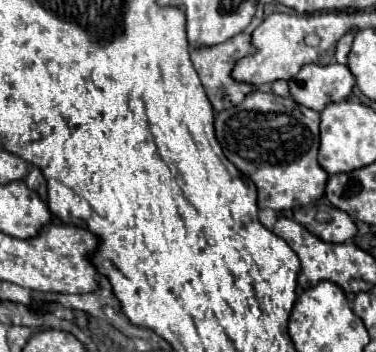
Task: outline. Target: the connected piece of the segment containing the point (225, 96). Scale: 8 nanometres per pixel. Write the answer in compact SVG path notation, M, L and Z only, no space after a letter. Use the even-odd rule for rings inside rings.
M237 33L235 37L227 39L225 43L219 43L219 45L213 45L213 47L193 47L191 49L191 61L195 65L195 71L205 87L205 93L213 105L215 111L223 111L223 109L229 109L229 107L235 107L237 103L241 103L245 99L245 95L249 95L251 91L255 91L253 85L247 85L247 83L237 83L233 77L231 77L231 69L233 65L245 57L253 53L253 45L251 45L251 35L247 33Z

